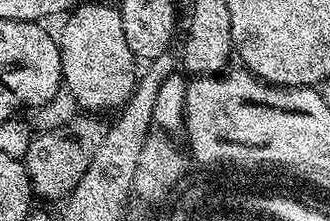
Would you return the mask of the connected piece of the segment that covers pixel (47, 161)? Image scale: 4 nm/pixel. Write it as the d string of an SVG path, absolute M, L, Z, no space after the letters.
M93 113L78 114L72 122L63 127L51 128L34 134L23 158L29 183L34 196L41 199L64 200L73 187L83 177L92 155L99 148L107 130L107 123Z

